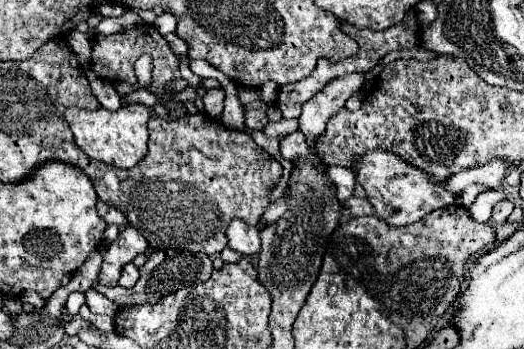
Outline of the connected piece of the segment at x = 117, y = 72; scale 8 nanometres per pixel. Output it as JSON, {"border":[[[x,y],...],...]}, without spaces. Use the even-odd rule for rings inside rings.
{"border":[[[139,25],[139,29],[131,29],[131,31],[123,31],[123,33],[115,33],[115,35],[97,35],[93,39],[93,51],[91,51],[91,69],[101,77],[107,79],[111,83],[137,83],[137,75],[133,71],[135,61],[143,55],[151,55],[151,63],[153,63],[153,83],[151,87],[147,87],[151,93],[157,95],[157,99],[161,103],[165,103],[169,107],[169,119],[177,119],[177,115],[185,115],[185,109],[181,103],[169,99],[173,93],[165,93],[165,83],[171,79],[179,77],[179,59],[175,57],[175,53],[171,51],[169,43],[159,35],[159,31],[153,25]]]}

